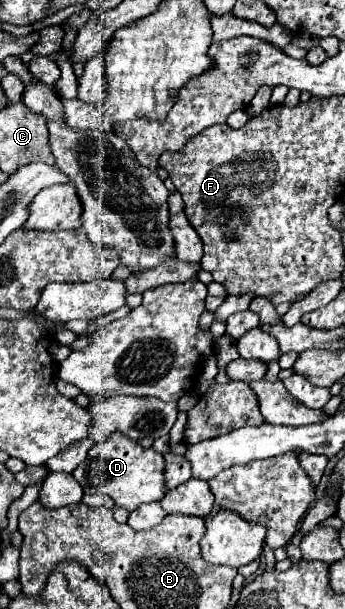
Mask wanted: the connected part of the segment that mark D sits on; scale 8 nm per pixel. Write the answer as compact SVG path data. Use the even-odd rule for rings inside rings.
M111 434L111 438L97 442L89 450L85 462L73 470L73 476L79 480L85 494L105 492L115 500L117 506L123 506L129 512L133 512L141 504L159 502L165 496L167 488L163 472L165 472L163 454L155 452L153 448L143 448L125 434Z

